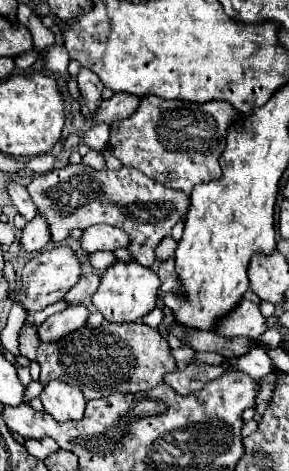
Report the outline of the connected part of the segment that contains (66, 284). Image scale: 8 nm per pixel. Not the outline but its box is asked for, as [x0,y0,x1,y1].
[19,246,81,312]

